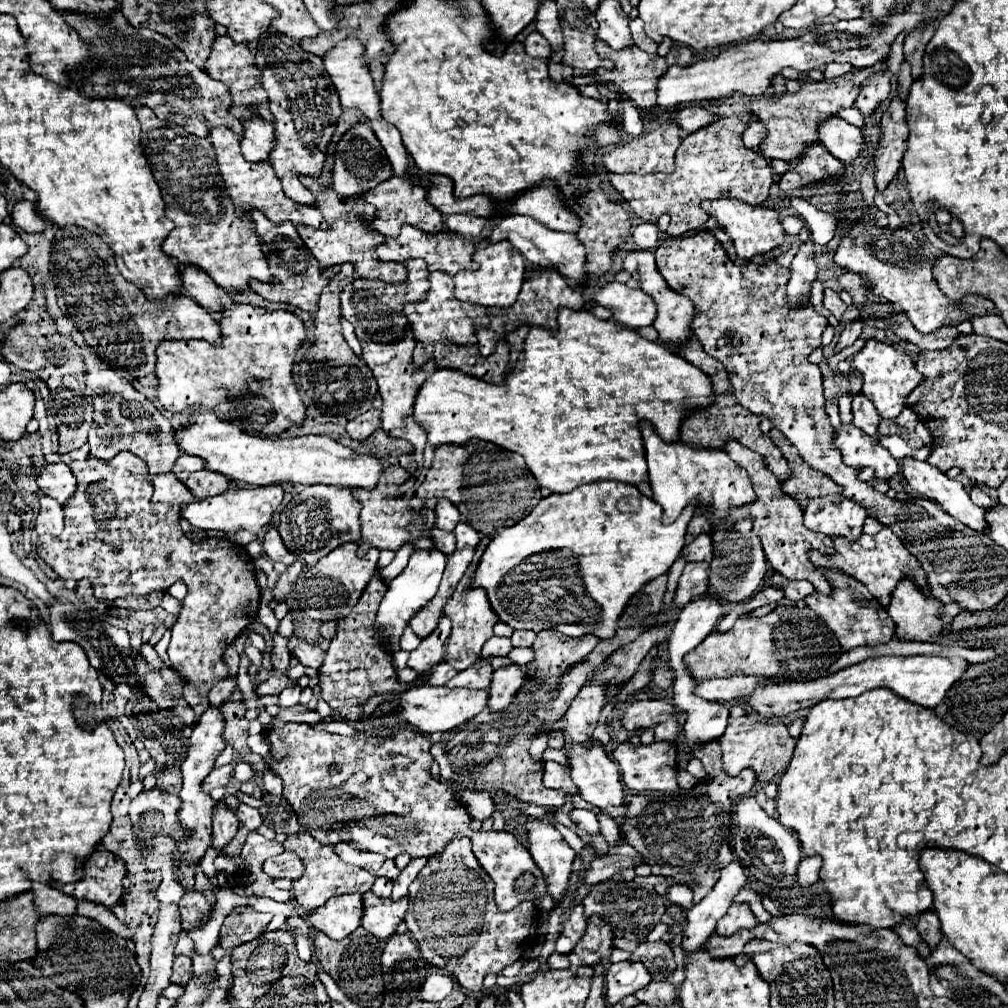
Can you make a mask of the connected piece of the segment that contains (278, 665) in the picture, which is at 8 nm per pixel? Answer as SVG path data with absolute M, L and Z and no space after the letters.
M278 632L272 634L272 666L280 672L284 672L290 664L290 652L286 648L286 638L280 636Z

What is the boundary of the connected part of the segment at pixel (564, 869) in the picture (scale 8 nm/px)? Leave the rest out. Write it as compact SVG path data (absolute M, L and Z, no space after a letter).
M526 818L526 830L528 850L548 880L550 896L558 902L566 892L576 852L550 822Z

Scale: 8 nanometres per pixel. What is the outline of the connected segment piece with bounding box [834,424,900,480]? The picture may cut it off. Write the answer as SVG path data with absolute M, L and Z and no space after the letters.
M854 424L842 426L836 430L836 442L842 460L854 468L872 468L874 474L882 480L892 478L900 468L898 460L892 458L892 454L878 442L878 438L872 438L864 434Z

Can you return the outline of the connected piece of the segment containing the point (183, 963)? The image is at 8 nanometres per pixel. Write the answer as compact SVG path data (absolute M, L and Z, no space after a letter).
M182 954L176 956L174 958L174 964L172 964L172 976L170 976L170 980L174 984L184 986L190 978L192 978L190 976L190 958L188 956L182 956Z

